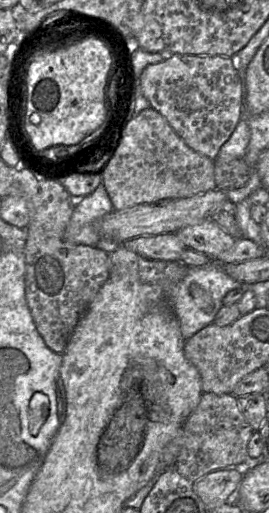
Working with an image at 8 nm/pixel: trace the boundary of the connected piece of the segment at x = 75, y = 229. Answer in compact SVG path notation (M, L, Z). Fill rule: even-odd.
M100 185L92 194L84 197L82 202L75 206L70 223L65 232L65 240L78 245L96 247L101 239L100 221L114 211L112 202L103 185Z

